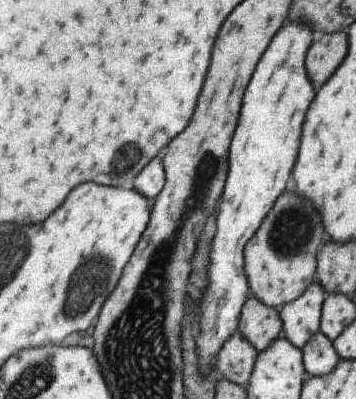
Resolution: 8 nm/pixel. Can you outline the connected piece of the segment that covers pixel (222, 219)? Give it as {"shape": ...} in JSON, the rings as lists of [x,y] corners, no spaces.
{"shape":[[[302,21],[282,24],[260,56],[256,70],[252,72],[252,78],[246,86],[238,124],[230,142],[228,174],[222,190],[222,204],[218,206],[216,230],[207,254],[206,278],[200,280],[194,268],[188,274],[188,284],[198,288],[198,294],[202,294],[198,300],[199,330],[193,337],[196,361],[199,362],[199,371],[203,375],[214,369],[215,354],[220,345],[234,333],[240,309],[247,299],[249,286],[244,274],[244,245],[260,226],[260,221],[263,221],[276,196],[286,188],[286,178],[290,176],[296,158],[300,126],[306,108],[314,98],[314,90],[304,72],[304,59],[308,47],[316,37],[317,33]]]}

